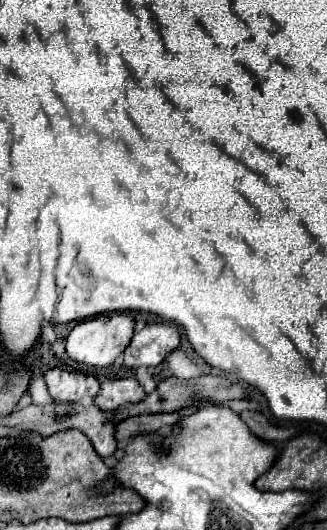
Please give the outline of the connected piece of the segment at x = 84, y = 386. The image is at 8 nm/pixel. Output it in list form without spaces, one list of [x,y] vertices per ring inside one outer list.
[[[52,367],[44,373],[44,381],[54,401],[74,403],[80,401],[82,395],[96,395],[100,383],[92,375],[83,372],[67,371],[62,367]]]

